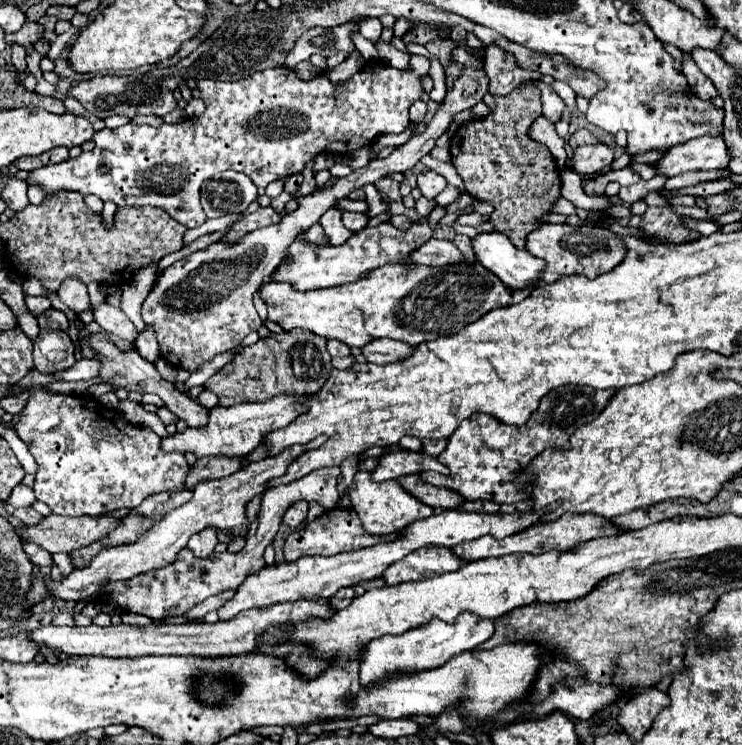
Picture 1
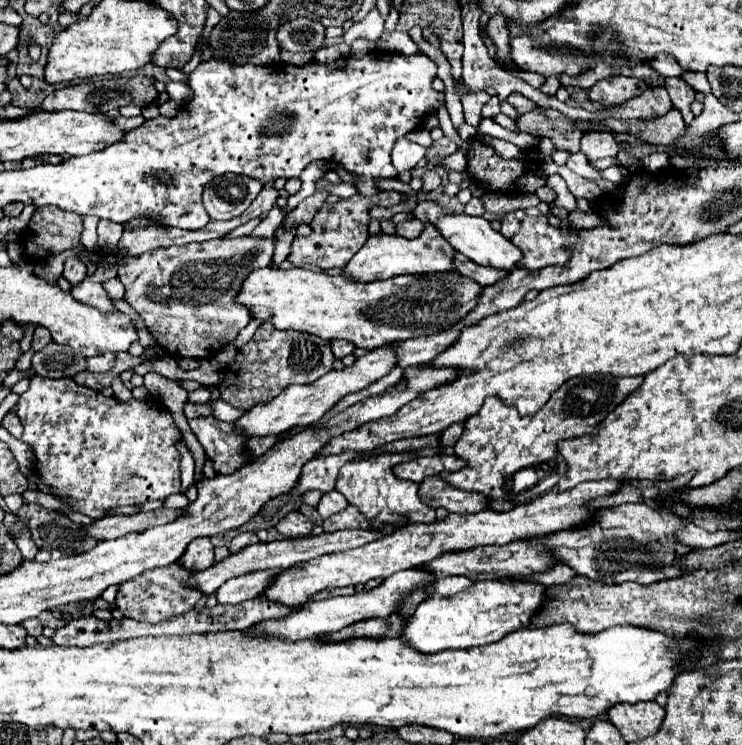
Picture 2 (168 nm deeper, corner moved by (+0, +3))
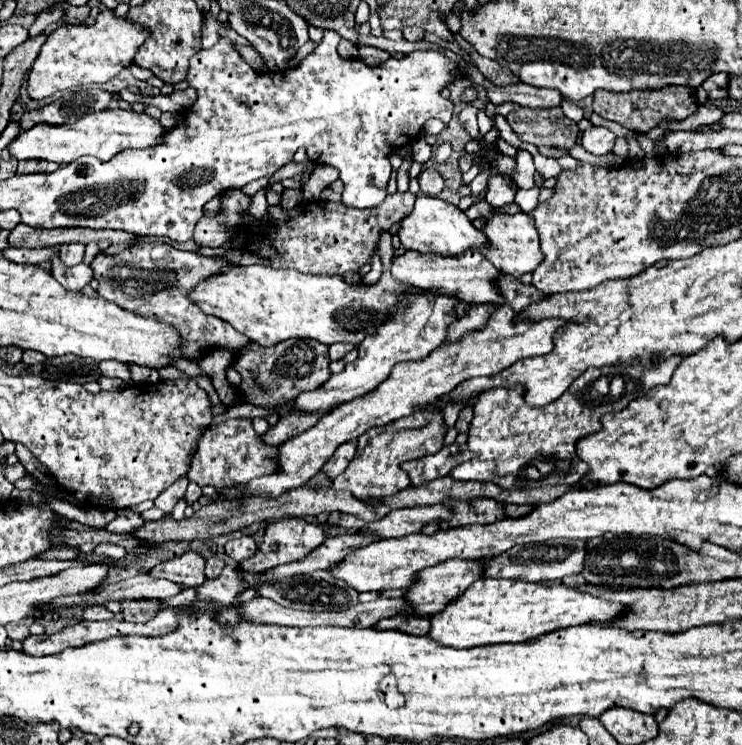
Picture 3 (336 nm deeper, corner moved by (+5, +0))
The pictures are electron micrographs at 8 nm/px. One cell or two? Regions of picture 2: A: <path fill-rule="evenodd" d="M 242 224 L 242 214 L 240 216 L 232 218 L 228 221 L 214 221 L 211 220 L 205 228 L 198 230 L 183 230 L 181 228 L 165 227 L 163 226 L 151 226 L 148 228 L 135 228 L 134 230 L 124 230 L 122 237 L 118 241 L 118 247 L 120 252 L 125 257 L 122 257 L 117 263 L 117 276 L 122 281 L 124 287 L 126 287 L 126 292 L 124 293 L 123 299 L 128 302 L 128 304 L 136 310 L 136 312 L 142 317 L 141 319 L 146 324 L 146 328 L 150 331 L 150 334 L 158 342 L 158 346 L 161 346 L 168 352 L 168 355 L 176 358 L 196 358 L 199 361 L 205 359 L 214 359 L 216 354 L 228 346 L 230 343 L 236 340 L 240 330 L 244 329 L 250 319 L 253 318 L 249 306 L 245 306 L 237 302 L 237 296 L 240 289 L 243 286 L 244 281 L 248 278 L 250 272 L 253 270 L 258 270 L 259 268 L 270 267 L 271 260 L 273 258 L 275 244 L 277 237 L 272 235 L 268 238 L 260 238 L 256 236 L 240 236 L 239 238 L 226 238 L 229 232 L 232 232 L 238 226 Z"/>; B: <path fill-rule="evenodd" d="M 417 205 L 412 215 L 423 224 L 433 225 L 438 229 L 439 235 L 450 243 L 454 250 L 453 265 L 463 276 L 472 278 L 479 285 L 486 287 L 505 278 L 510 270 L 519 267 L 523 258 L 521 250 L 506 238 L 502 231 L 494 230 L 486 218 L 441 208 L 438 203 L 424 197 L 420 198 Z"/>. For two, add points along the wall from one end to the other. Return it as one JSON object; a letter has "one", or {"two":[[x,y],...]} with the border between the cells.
{"A":{"two":[[222,237],[173,244],[165,247],[161,246],[144,253],[125,257]]},"B":{"two":[[454,251],[457,250],[479,265],[503,269],[507,272]]}}

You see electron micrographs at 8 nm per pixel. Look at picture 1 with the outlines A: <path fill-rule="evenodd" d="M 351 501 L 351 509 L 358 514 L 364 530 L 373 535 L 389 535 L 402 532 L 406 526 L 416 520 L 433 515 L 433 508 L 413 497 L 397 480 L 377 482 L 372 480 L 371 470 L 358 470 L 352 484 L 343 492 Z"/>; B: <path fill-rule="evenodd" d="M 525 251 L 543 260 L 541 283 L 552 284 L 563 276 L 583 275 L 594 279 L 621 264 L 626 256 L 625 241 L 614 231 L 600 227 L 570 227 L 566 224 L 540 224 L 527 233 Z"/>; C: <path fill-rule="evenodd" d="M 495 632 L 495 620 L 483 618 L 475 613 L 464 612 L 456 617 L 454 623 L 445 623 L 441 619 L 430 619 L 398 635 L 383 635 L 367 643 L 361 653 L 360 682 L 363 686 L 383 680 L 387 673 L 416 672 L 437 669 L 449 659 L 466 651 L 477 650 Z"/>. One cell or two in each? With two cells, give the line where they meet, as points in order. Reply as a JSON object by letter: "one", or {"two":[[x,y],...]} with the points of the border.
{"A":"one","B":"one","C":"one"}

